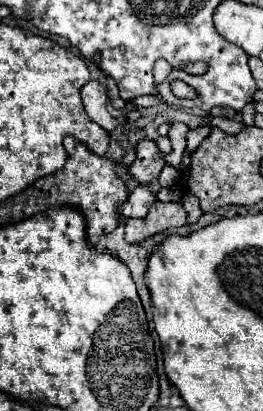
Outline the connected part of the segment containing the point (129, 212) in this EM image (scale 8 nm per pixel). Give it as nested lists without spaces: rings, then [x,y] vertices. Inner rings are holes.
[[[148,185],[136,187],[130,193],[130,197],[126,199],[126,203],[120,205],[120,219],[124,219],[124,221],[128,221],[128,219],[144,219],[148,215],[148,209],[150,209],[152,201],[156,201],[156,197],[148,189]]]

